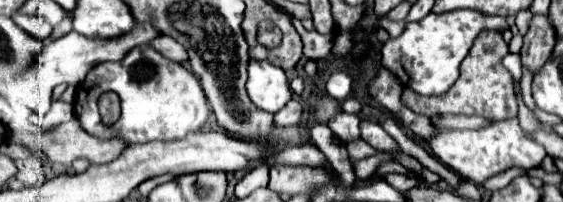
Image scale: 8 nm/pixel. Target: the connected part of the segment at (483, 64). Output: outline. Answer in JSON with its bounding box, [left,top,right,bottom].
[402,31,518,119]

